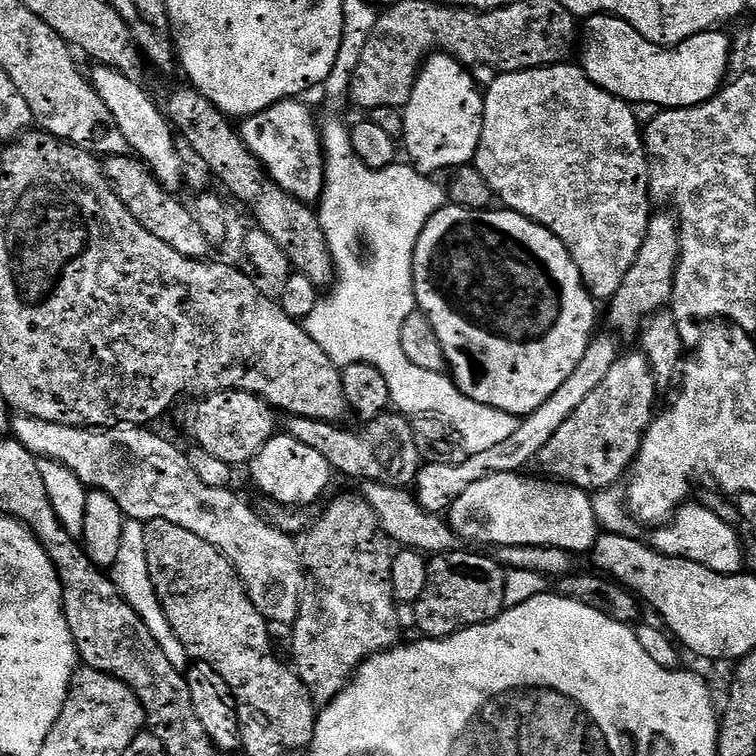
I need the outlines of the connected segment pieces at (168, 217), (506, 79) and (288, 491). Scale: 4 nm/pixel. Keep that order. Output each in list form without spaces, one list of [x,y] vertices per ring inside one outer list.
[[[125,154],[107,157],[102,167],[118,198],[126,206],[126,210],[130,210],[136,221],[146,230],[150,230],[150,234],[162,238],[166,246],[178,250],[178,254],[189,256],[191,260],[204,260],[207,257],[210,248],[207,235],[197,226],[176,228],[176,200],[172,197],[175,195],[156,181],[156,175],[149,170],[147,164],[141,162],[135,155]]]
[[[572,62],[551,64],[545,68],[527,68],[521,72],[502,72],[495,77],[493,82],[484,92],[484,125],[482,126],[482,138],[478,142],[474,166],[486,178],[492,188],[492,195],[500,200],[505,209],[513,212],[521,212],[532,220],[537,220],[544,228],[549,228],[553,234],[568,247],[568,252],[574,258],[574,262],[580,271],[585,285],[597,297],[607,297],[619,288],[624,278],[624,273],[630,270],[635,259],[638,258],[643,240],[646,238],[649,217],[654,212],[654,204],[650,199],[648,181],[650,179],[650,161],[646,155],[642,124],[636,121],[633,105],[628,101],[602,90],[590,80],[582,67]]]
[[[277,434],[268,439],[260,447],[260,453],[250,461],[246,471],[252,475],[252,480],[264,492],[269,492],[279,503],[284,506],[308,506],[312,504],[328,488],[328,483],[334,477],[334,469],[311,446],[298,442],[298,438],[287,434]]]

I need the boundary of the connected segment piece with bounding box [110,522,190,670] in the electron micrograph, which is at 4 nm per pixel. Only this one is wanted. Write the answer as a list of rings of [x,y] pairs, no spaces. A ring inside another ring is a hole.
[[[125,523],[124,536],[120,540],[120,549],[116,561],[112,563],[110,575],[112,583],[115,584],[124,600],[139,614],[142,622],[146,622],[146,630],[154,634],[158,646],[162,646],[164,656],[170,658],[173,669],[187,669],[190,663],[188,651],[184,649],[182,641],[172,632],[172,626],[166,618],[163,606],[160,605],[160,599],[154,590],[154,582],[150,578],[150,562],[146,562],[146,538],[143,523]]]

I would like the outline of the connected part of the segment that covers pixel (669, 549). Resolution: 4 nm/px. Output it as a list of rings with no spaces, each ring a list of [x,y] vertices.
[[[685,503],[676,509],[674,515],[663,526],[657,527],[650,537],[653,548],[662,554],[681,556],[698,562],[718,574],[734,574],[741,571],[744,565],[744,548],[740,545],[740,536],[732,529],[727,520],[718,518],[711,507],[700,504]]]

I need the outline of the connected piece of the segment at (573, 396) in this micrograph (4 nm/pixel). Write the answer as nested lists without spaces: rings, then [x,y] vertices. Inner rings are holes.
[[[597,335],[589,344],[582,362],[574,366],[574,374],[570,374],[570,378],[566,378],[566,382],[562,382],[562,386],[558,386],[558,390],[554,390],[554,394],[549,400],[542,402],[542,406],[538,406],[536,412],[523,417],[518,426],[513,427],[510,438],[498,442],[498,446],[490,446],[490,450],[482,454],[469,455],[460,464],[425,463],[414,481],[416,499],[427,512],[440,514],[472,483],[490,475],[503,472],[519,473],[527,469],[524,467],[537,459],[539,452],[550,441],[550,438],[553,438],[555,431],[574,414],[574,410],[586,400],[588,395],[598,390],[598,386],[602,386],[602,378],[610,374],[610,366],[614,366],[614,362],[620,359],[621,355],[622,349],[614,337]]]

